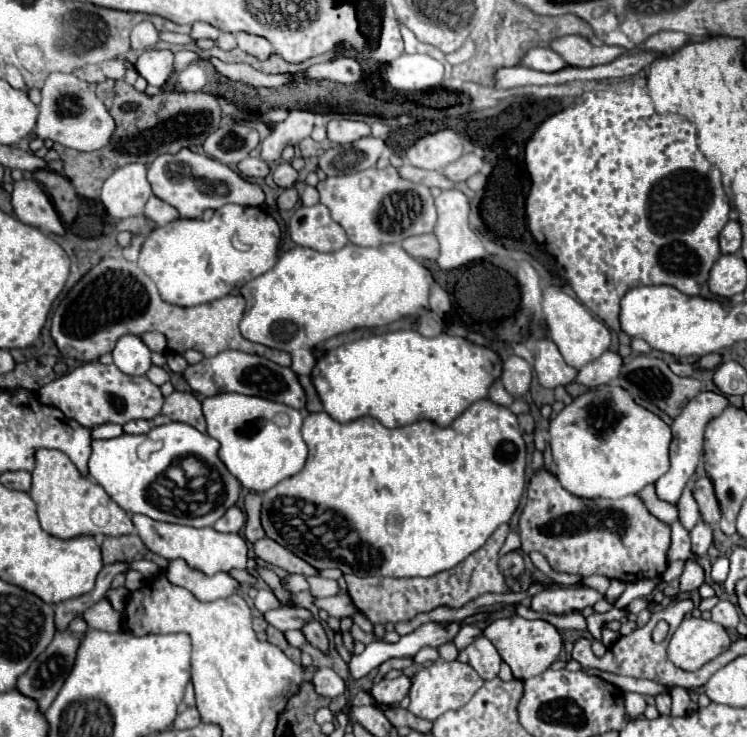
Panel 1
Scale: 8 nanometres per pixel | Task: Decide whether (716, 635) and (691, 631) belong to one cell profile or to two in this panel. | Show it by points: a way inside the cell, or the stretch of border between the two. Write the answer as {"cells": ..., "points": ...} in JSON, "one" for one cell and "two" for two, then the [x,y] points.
{"cells":"one","points":[[703,623]]}

